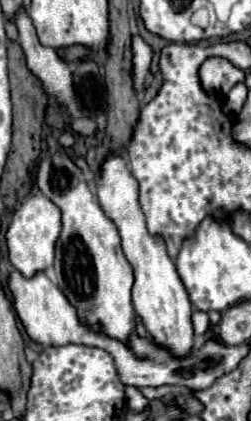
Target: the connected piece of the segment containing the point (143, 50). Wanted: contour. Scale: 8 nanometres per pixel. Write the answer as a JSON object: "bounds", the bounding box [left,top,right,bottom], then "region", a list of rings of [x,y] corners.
{"bounds":[131,35,153,93],"region":[[[133,35],[131,37],[131,51],[133,51],[133,89],[137,93],[141,93],[145,89],[145,79],[147,79],[147,73],[149,73],[149,67],[151,67],[151,59],[153,59],[153,49],[139,37],[139,35]]]}

